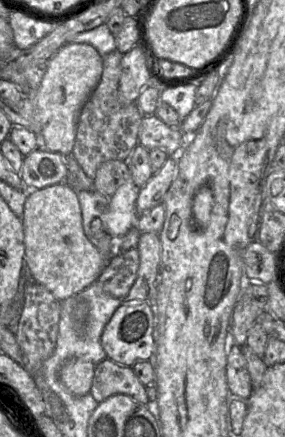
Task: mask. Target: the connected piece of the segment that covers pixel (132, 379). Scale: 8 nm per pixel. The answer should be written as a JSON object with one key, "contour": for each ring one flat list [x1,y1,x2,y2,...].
{"contour":[[106,358,95,367,90,393,98,403,112,395,124,394,146,405,149,399,145,388,131,366]]}

